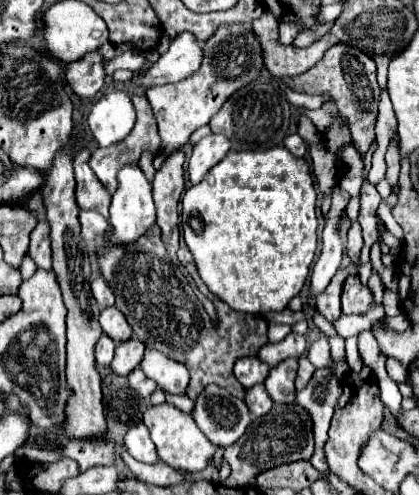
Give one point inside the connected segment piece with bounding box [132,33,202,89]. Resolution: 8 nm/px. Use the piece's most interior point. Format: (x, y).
(184, 55)

